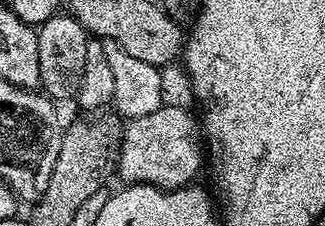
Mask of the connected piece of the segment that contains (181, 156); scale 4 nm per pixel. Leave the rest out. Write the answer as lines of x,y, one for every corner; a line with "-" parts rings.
162,104
155,112
147,116
128,119
127,125
121,131
121,149
115,154
115,170
121,173
121,182
125,184
140,184
143,186
158,186
160,190
178,190
180,186
188,186
201,170
203,162
203,142
199,137
199,122
192,118
181,106

